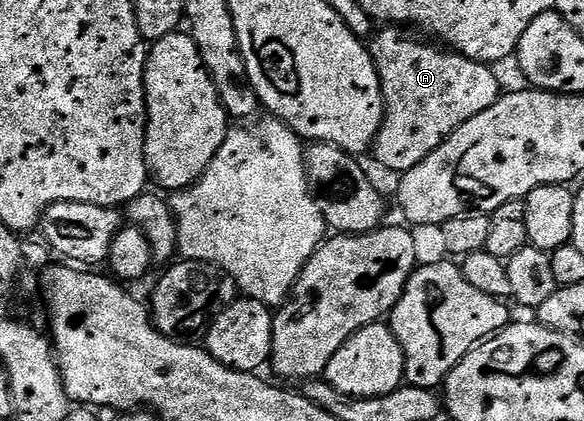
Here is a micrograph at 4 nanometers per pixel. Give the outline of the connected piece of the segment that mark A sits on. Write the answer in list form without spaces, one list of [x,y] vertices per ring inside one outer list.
[[[395,25],[384,26],[384,31],[376,30],[369,43],[369,50],[377,77],[383,90],[383,124],[375,138],[373,156],[383,167],[402,173],[413,169],[413,165],[421,165],[433,149],[437,149],[451,134],[469,117],[477,117],[477,113],[485,113],[489,105],[499,100],[501,88],[499,79],[492,68],[485,63],[479,63],[474,57],[460,55],[450,49],[438,51],[427,43],[418,43],[406,35],[406,30]]]

